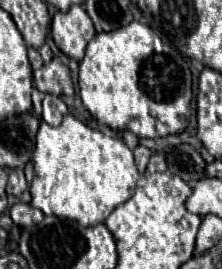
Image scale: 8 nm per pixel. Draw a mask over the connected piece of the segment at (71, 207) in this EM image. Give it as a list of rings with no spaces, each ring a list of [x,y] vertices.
[[[67,114],[59,126],[49,126],[41,122],[37,132],[37,146],[33,154],[33,166],[35,166],[35,178],[29,188],[33,200],[31,206],[43,210],[47,216],[59,216],[59,218],[71,218],[77,220],[83,226],[93,226],[99,222],[105,222],[105,218],[123,202],[127,202],[135,194],[135,184],[139,180],[139,170],[133,160],[133,152],[125,146],[123,140],[105,136],[103,132],[89,128],[73,114]]]

